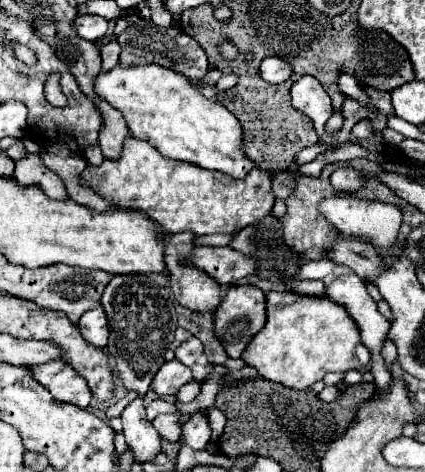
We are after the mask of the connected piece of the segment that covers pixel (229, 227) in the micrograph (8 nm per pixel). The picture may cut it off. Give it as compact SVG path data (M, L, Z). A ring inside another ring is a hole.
M132 136L124 140L118 160L104 158L102 166L86 168L80 174L80 184L90 186L104 200L112 200L122 208L148 214L168 232L192 232L198 236L214 232L234 234L268 216L274 206L272 176L260 168L254 168L244 180L234 180L222 172L166 158L152 144Z

